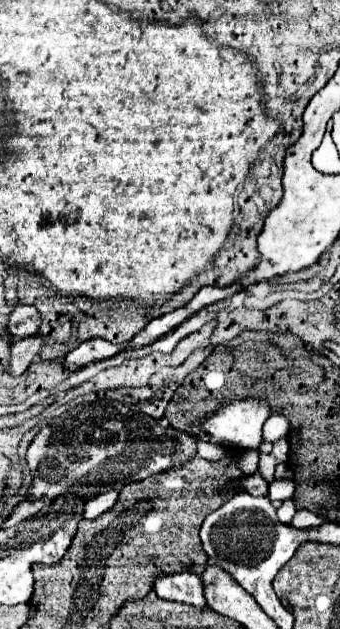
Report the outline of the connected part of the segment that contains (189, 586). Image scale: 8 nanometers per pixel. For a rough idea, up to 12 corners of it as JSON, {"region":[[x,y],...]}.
{"region":[[185,569],[159,575],[153,593],[205,607],[203,581]]}

